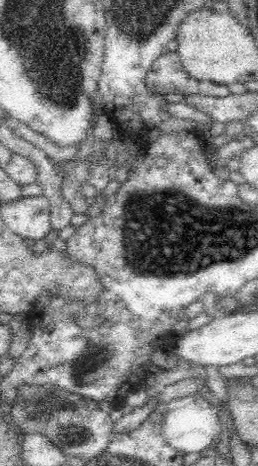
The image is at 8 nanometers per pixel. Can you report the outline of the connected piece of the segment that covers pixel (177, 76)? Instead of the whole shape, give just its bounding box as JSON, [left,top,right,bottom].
[146,51,231,98]

